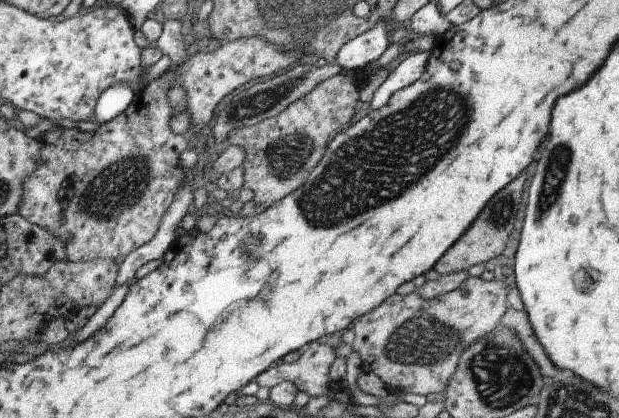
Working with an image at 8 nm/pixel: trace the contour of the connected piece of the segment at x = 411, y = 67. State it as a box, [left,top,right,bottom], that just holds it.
[370,49,430,110]

